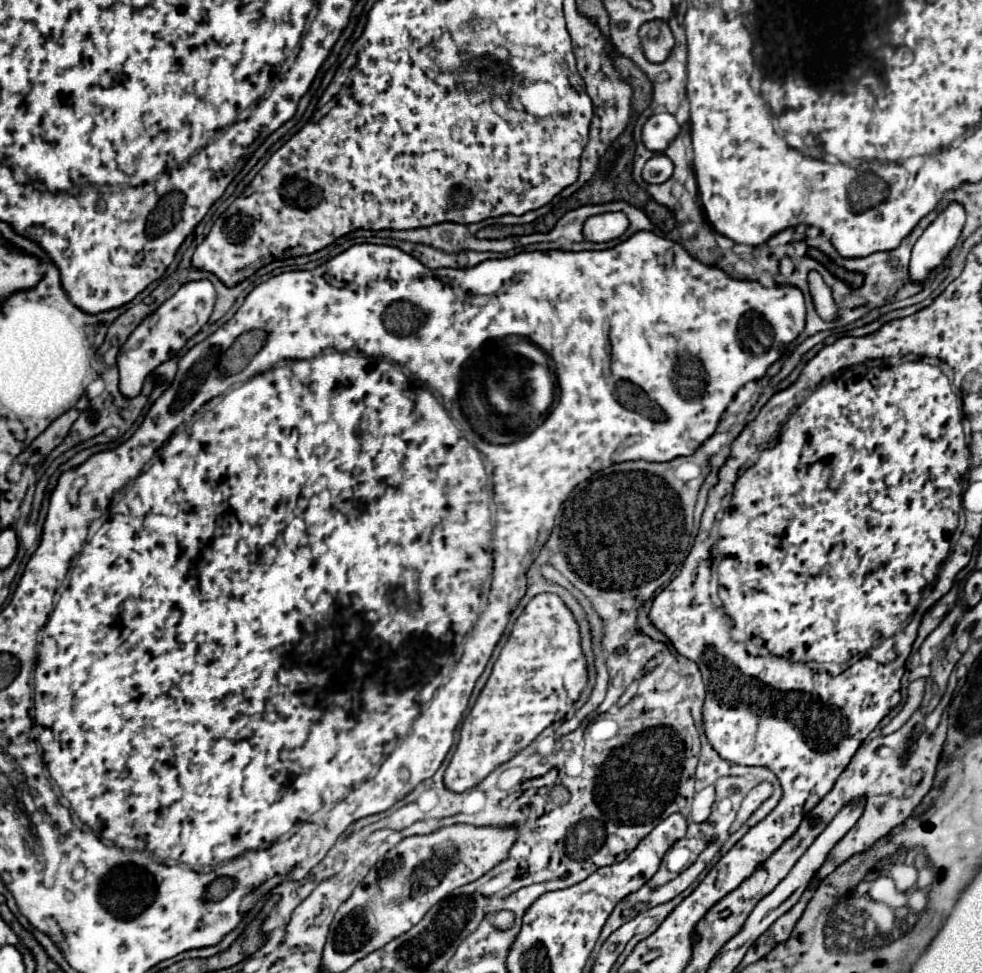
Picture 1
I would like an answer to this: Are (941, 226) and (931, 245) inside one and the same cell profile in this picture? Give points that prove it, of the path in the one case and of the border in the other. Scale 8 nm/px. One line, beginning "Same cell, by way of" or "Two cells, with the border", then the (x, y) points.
Same cell, by way of (932, 235)

